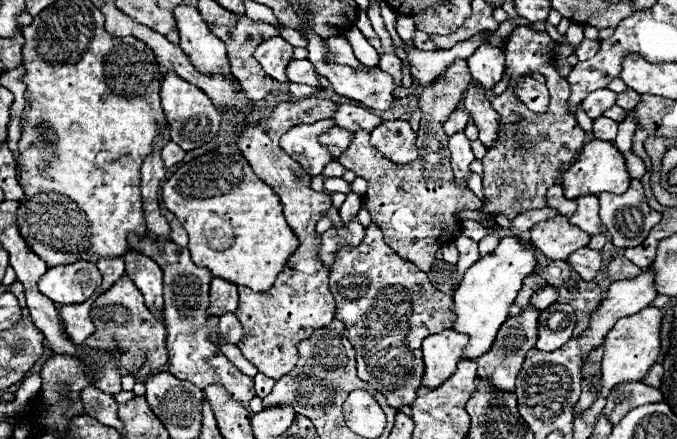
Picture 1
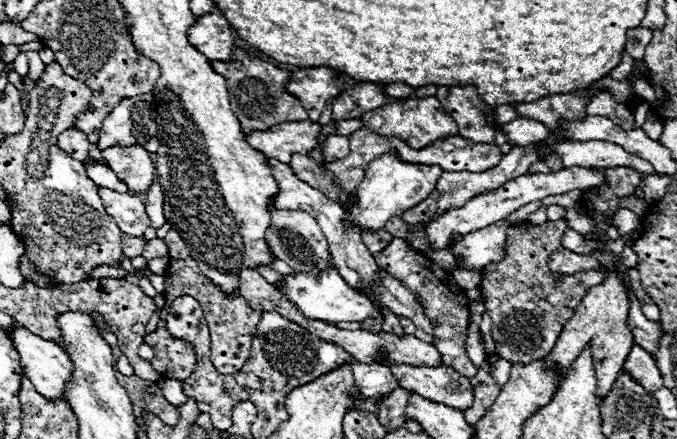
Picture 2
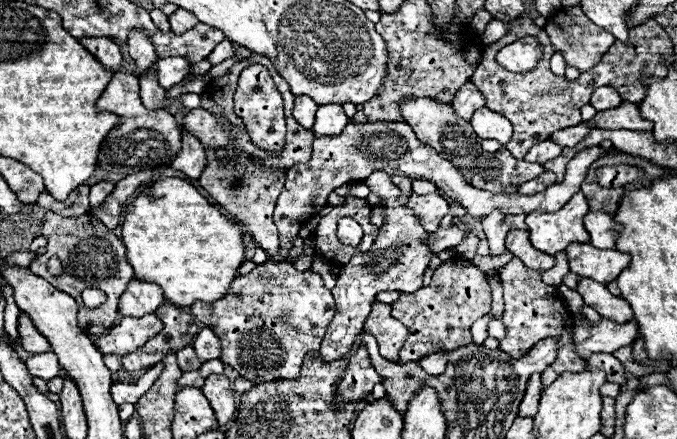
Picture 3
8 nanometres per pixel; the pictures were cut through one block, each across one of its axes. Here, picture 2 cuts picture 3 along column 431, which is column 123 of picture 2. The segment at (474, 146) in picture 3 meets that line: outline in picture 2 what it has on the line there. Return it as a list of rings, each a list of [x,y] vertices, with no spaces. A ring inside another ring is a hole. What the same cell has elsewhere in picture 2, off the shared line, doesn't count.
[[[152,94],[124,98],[102,124],[98,148],[146,144],[156,136],[156,102]]]

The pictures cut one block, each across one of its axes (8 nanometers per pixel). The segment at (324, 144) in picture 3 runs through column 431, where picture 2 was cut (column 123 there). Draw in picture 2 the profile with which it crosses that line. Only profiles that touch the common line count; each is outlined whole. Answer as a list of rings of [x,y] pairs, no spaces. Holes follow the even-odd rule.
[[[136,144],[136,146],[110,146],[100,152],[102,160],[108,168],[116,172],[116,176],[132,190],[144,192],[152,186],[156,178],[156,166],[150,152]]]

